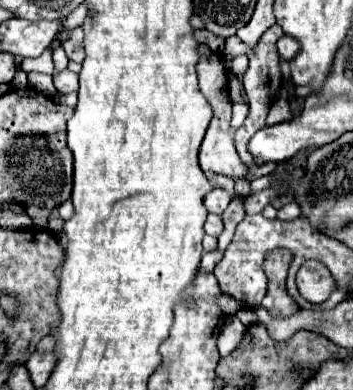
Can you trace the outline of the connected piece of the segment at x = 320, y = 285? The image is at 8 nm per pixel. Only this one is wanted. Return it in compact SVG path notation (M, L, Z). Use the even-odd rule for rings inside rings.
M309 260L297 272L297 289L307 301L323 303L335 289L335 280L325 265Z

